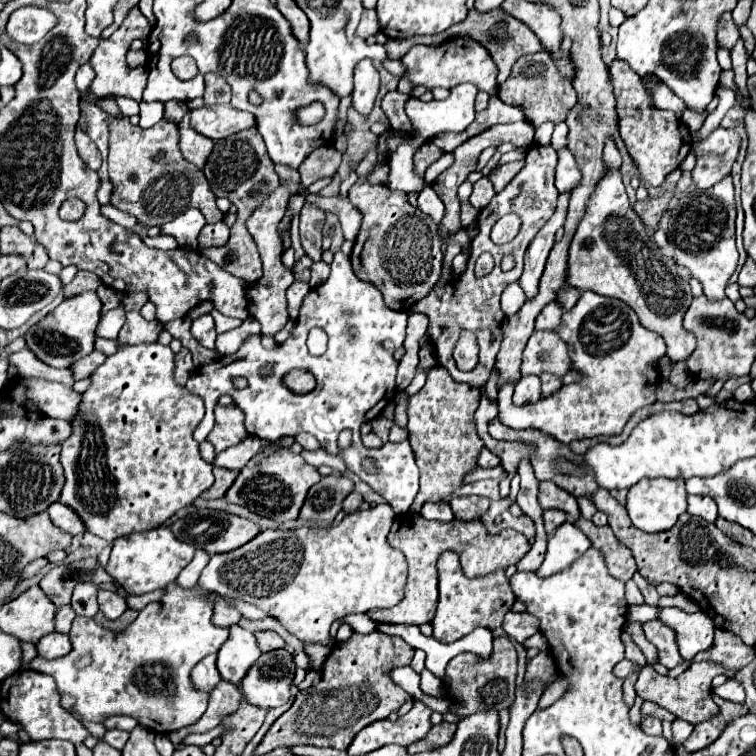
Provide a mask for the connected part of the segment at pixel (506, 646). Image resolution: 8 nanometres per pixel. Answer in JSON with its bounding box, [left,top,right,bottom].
[448,636,516,716]

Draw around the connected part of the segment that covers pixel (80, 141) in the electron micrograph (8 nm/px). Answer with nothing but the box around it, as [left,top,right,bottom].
[76,128,102,170]

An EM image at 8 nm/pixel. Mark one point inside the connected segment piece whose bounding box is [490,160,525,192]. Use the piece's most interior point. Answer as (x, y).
(502, 176)

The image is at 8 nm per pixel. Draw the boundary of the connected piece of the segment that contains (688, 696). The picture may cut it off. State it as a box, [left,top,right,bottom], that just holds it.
[636,662,736,724]

